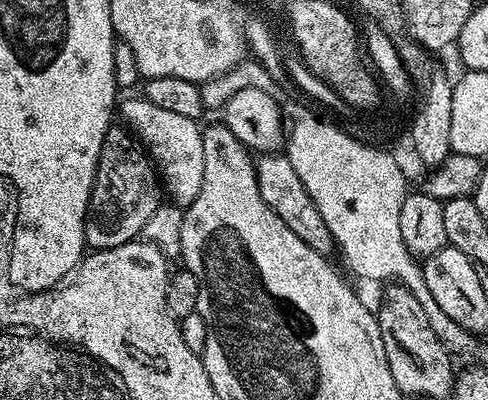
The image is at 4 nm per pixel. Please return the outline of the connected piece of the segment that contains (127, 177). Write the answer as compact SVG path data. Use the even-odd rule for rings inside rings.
M111 125L101 146L97 174L91 187L85 222L88 245L95 250L116 248L136 239L162 200L161 181L146 151L122 125Z

